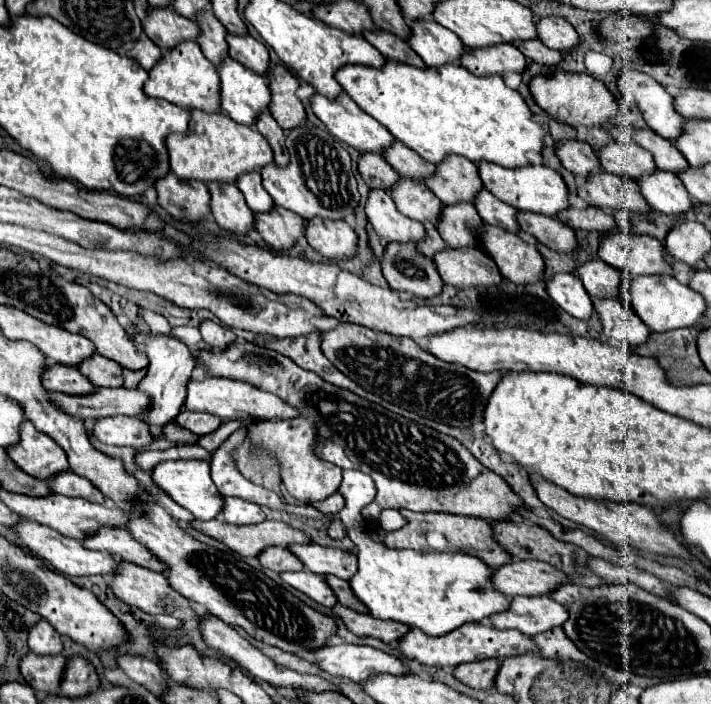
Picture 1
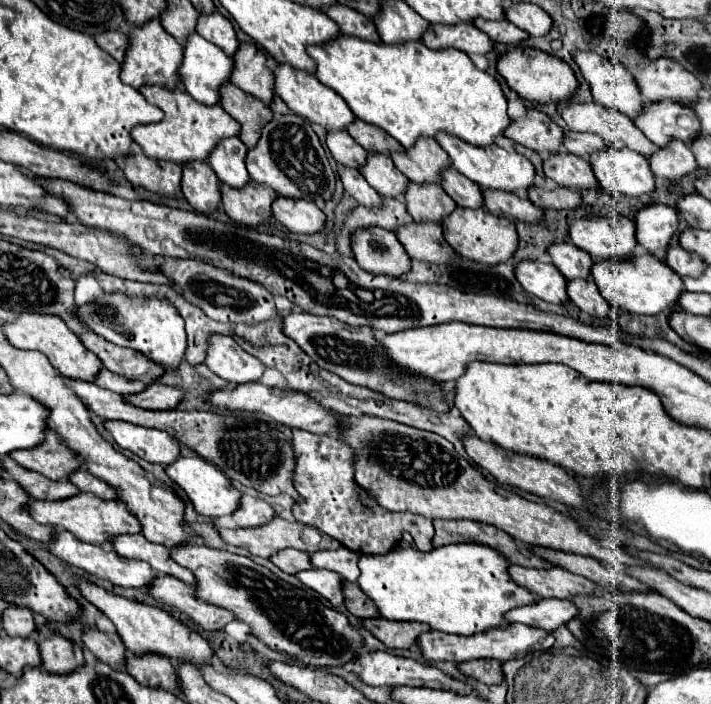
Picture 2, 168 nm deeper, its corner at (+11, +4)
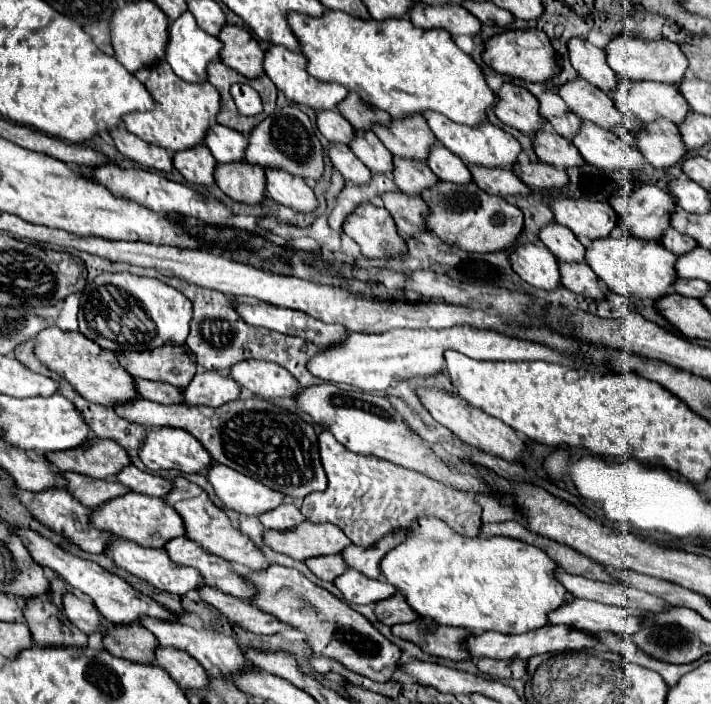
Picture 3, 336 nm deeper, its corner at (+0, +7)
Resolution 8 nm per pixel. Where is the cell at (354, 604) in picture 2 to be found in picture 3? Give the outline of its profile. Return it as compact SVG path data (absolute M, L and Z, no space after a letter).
M400 593L376 603L374 611L376 611L376 617L388 627L398 625L398 623L412 623L418 619L416 613L412 613L410 605L406 605L404 597L400 597Z

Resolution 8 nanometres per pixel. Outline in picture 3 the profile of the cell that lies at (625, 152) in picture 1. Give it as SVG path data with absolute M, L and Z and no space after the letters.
M566 111L566 113L558 115L558 117L548 117L548 123L554 127L554 131L558 135L562 135L566 139L572 139L572 135L580 129L580 119L570 111Z

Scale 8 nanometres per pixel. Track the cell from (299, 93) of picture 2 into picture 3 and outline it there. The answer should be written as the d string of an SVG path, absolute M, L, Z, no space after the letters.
M270 45L264 53L262 65L266 75L274 81L274 85L294 103L302 103L312 109L334 109L348 95L348 89L344 89L342 85L322 83L322 81L316 81L312 75L308 75L306 59L302 57L302 53L294 53L282 45Z

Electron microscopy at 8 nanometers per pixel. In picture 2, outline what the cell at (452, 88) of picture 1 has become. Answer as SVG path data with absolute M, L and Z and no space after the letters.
M343 34L339 40L331 40L329 44L309 46L307 52L315 60L317 80L329 86L331 90L339 92L339 96L345 98L347 106L353 110L353 114L359 120L385 130L403 148L413 148L417 138L421 136L435 138L439 132L457 136L477 148L487 148L493 146L495 140L503 136L511 124L511 118L505 112L507 98L499 82L487 72L481 72L471 62L471 58L461 50L447 48L437 52L437 50L429 50L423 42L387 46L387 44L373 44Z

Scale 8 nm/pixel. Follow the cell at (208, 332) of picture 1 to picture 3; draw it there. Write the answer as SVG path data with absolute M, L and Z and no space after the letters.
M250 359L236 363L230 371L232 377L240 381L242 387L254 391L264 399L272 399L272 397L296 399L296 393L300 393L302 389L300 383L284 367L276 363Z

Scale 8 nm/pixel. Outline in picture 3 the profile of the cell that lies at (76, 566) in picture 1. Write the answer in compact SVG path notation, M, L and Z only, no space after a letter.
M114 539L108 549L106 555L122 569L130 571L132 575L148 581L150 585L154 585L156 589L168 591L168 593L176 593L176 595L186 595L188 591L200 589L200 585L204 585L204 577L200 575L200 571L192 569L192 567L184 567L184 565L176 565L170 557L168 551L164 549L154 549L154 547L142 547L136 545L132 541L124 541L124 539Z

